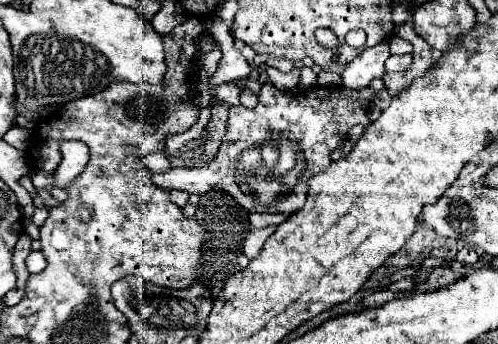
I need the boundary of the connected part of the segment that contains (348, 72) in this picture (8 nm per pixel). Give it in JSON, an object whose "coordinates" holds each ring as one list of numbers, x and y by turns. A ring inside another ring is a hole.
{"coordinates":[[380,42,372,48,362,50,342,72,342,84,350,90,366,88,374,78,384,76,384,62,390,58,388,42]]}

